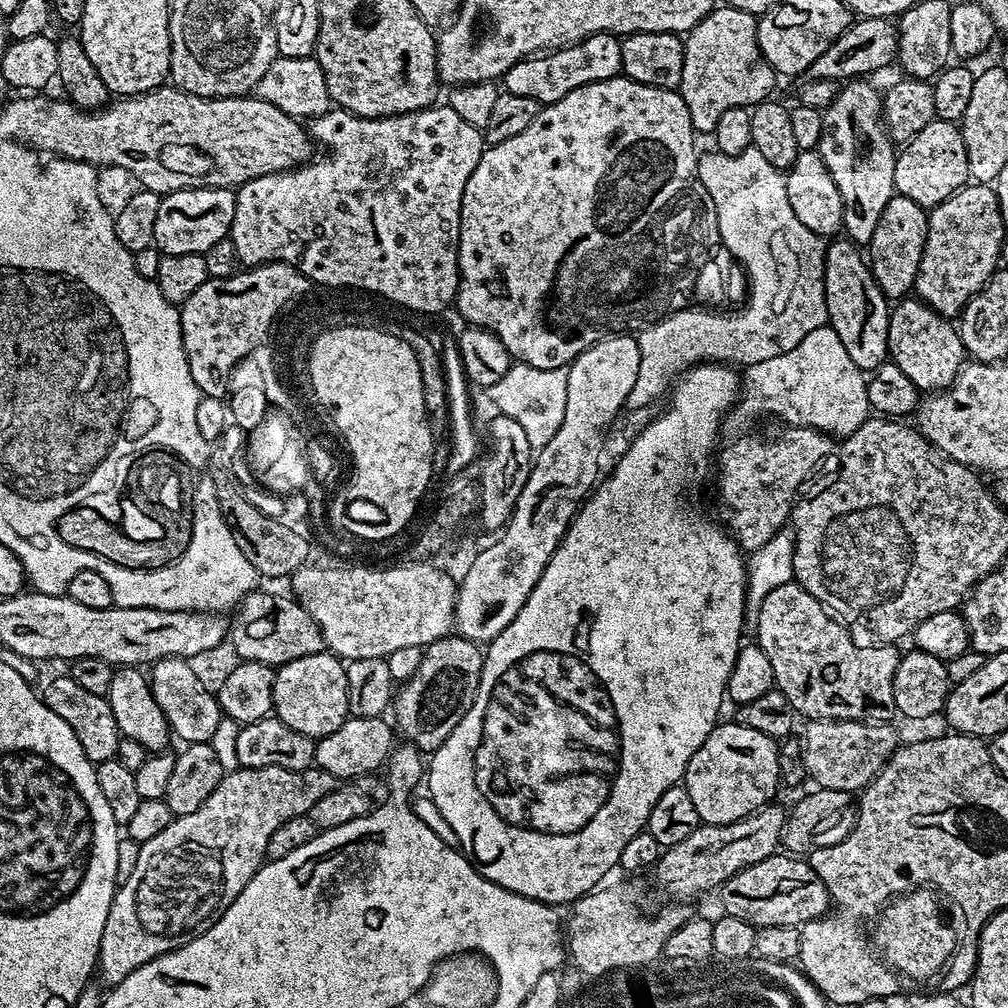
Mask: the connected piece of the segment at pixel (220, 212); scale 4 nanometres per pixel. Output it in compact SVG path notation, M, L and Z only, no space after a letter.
M183 188L167 193L158 206L158 219L154 222L154 245L165 256L170 254L202 254L214 246L214 242L229 239L234 222L236 194L230 188Z

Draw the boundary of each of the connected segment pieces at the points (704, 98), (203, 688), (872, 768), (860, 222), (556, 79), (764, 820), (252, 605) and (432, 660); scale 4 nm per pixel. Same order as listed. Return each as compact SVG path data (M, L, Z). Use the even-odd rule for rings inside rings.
M716 6L683 37L684 57L678 91L686 102L686 110L690 110L693 133L715 133L718 118L722 118L726 110L751 109L773 95L778 73L768 65L758 46L756 21L757 17L746 10Z
M183 657L157 660L155 664L151 665L148 681L152 686L155 701L158 702L158 706L161 707L163 714L166 715L171 733L175 737L177 735L182 740L180 741L181 743L185 745L211 743L215 731L218 730L219 722L224 719L224 715L215 693L211 688L209 690L205 682L189 664L191 663Z
M808 720L805 723L804 765L808 780L816 788L829 788L859 793L877 774L888 759L896 753L896 729L888 722L862 720Z
M862 78L847 81L836 93L835 98L823 109L820 123L819 146L816 149L834 178L834 184L842 195L843 233L857 247L867 247L873 240L875 227L882 216L882 210L895 195L893 186L896 150L889 138L883 119L883 97L881 93Z
M595 32L579 44L570 44L547 54L529 56L526 60L518 61L511 70L504 73L502 88L510 94L526 94L526 98L539 100L541 105L553 104L578 86L621 75L621 62L620 40L607 32Z
M773 802L765 804L757 812L751 812L746 818L729 824L701 823L690 838L678 842L673 848L663 849L662 855L654 865L656 884L672 902L692 902L695 896L703 892L719 889L720 885L734 874L777 855L784 838L785 809Z
M263 590L249 592L236 605L234 615L230 620L228 638L230 644L232 640L232 648L237 652L237 657L241 661L279 666L286 662L294 662L294 658L310 658L310 654L318 654L325 651L326 645L318 622L314 622L314 618L310 618L307 610L291 595L279 596L276 592L263 592Z
M449 634L435 640L423 649L418 670L412 677L399 685L394 696L396 720L394 728L407 743L431 754L446 742L446 738L462 722L466 710L478 694L480 671L484 665L484 652L475 640L459 634Z

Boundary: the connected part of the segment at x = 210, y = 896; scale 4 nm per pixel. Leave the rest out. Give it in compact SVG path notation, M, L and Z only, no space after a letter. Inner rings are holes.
M266 766L265 768L239 767L235 772L229 772L223 776L218 782L214 794L210 794L210 798L206 798L206 802L202 802L202 806L198 806L198 810L194 810L194 814L175 817L170 822L170 826L166 826L166 830L162 830L162 834L157 834L155 838L150 838L150 842L140 845L137 866L113 891L110 914L104 916L104 929L102 930L100 958L98 961L98 976L101 976L99 979L105 985L108 983L108 986L121 984L126 977L134 974L134 970L146 966L146 962L150 962L167 952L178 950L182 946L189 944L194 938L206 934L206 930L210 930L210 926L214 926L216 919L231 906L234 898L238 898L238 894L242 894L242 890L250 882L250 878L259 870L261 864L265 863L266 842L270 842L270 834L274 834L274 830L278 830L278 826L282 826L282 822L286 822L295 816L308 815L310 806L314 806L314 802L318 802L318 798L322 798L322 794L330 794L330 790L334 790L337 787L338 782L334 778L334 774L326 774L326 770L315 766L301 772L298 770L282 770L278 766Z

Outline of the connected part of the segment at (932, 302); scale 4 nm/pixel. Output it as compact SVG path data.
M969 182L959 188L946 202L928 212L928 233L926 246L922 250L922 262L916 275L915 295L940 316L959 317L966 302L998 271L1001 263L1002 242L1006 239L1006 229L1002 226L1000 203L992 184Z

